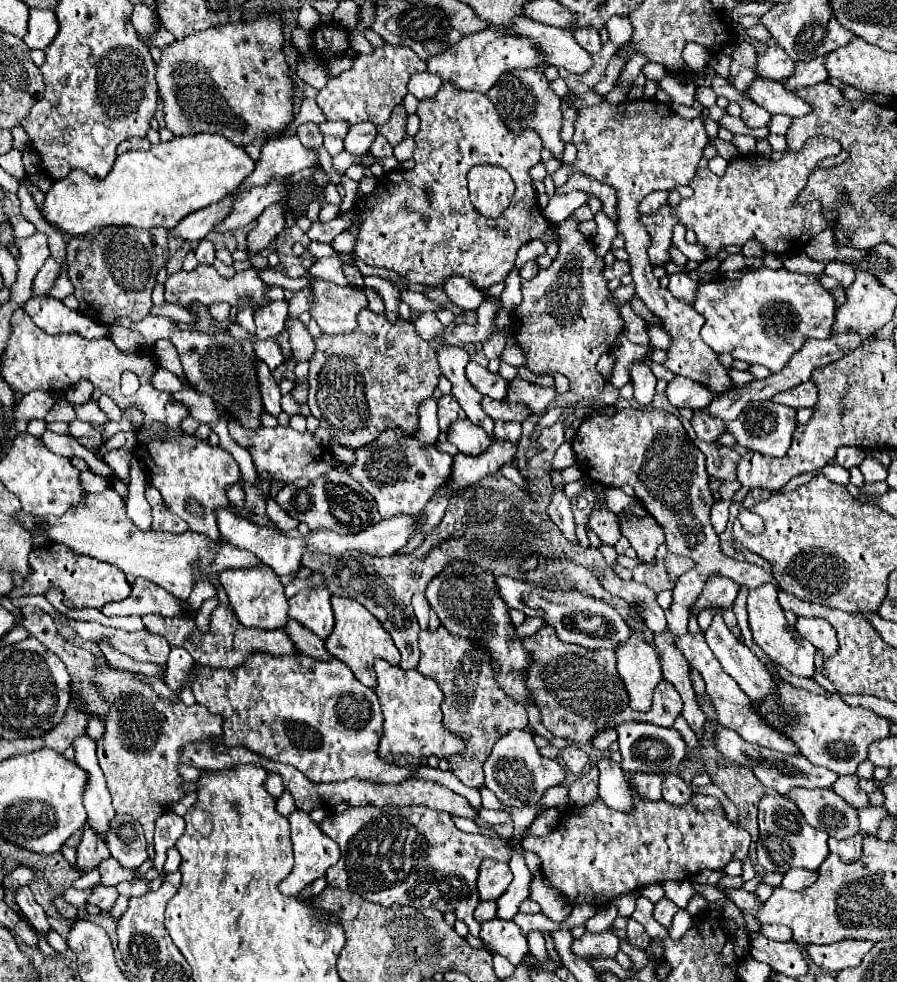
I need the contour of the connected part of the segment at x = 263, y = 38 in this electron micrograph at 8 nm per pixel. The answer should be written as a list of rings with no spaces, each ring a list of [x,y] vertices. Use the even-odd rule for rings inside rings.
[[[267,11],[261,13],[255,21],[247,23],[247,21],[235,21],[235,23],[225,23],[225,25],[217,25],[217,27],[209,27],[205,31],[199,31],[197,35],[189,35],[181,41],[173,41],[167,47],[161,47],[161,59],[157,63],[157,87],[159,87],[159,97],[163,99],[163,117],[165,117],[165,127],[177,137],[177,135],[197,135],[201,131],[205,133],[217,133],[227,137],[231,143],[237,143],[239,147],[247,147],[253,141],[267,141],[267,139],[275,139],[279,137],[293,121],[295,121],[295,113],[293,113],[293,81],[289,77],[289,63],[285,61],[285,53],[283,53],[283,45],[285,45],[285,37],[283,37],[283,21],[277,13]]]

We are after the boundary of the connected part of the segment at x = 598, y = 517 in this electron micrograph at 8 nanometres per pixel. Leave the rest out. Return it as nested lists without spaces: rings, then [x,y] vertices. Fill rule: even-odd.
[[[605,503],[591,513],[589,527],[595,531],[595,535],[597,535],[605,545],[615,545],[615,543],[621,539],[617,515],[611,513],[611,511],[605,507]]]

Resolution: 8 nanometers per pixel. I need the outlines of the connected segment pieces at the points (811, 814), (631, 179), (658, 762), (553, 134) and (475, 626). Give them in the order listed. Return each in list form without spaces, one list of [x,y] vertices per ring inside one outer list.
[[[793,789],[787,795],[801,809],[805,821],[829,837],[847,839],[859,833],[859,813],[833,789]]]
[[[637,99],[623,101],[619,105],[611,105],[603,101],[597,107],[581,107],[579,117],[575,121],[573,143],[577,147],[577,161],[571,165],[561,165],[551,177],[555,189],[563,187],[569,179],[571,171],[583,171],[595,177],[601,183],[611,185],[617,191],[617,231],[625,239],[625,251],[629,253],[631,277],[635,281],[637,295],[657,317],[663,319],[665,331],[673,337],[673,345],[667,351],[667,361],[663,367],[673,371],[675,375],[691,377],[701,385],[709,387],[715,393],[727,391],[731,387],[727,369],[717,363],[717,353],[703,343],[699,337],[699,329],[703,325],[703,315],[699,315],[689,303],[681,303],[681,299],[673,297],[671,291],[659,285],[659,279],[651,273],[651,263],[647,257],[649,249],[649,233],[639,221],[639,203],[653,191],[673,189],[675,185],[687,185],[689,179],[697,171],[697,163],[701,159],[701,151],[707,145],[709,137],[705,133],[703,121],[699,119],[681,119],[669,105],[661,101]]]
[[[621,723],[617,727],[619,733],[619,743],[621,743],[621,755],[623,755],[623,771],[625,773],[677,773],[677,765],[685,757],[685,741],[675,729],[667,727],[657,727],[651,723]]]
[[[529,69],[529,71],[509,71],[501,75],[501,79],[491,87],[487,97],[495,105],[499,117],[505,121],[505,125],[511,129],[511,133],[521,133],[527,129],[537,131],[537,135],[543,141],[543,147],[551,151],[555,159],[561,161],[565,141],[561,139],[561,109],[559,109],[559,97],[549,89],[549,81],[543,77],[543,69]]]
[[[453,561],[445,567],[445,571],[429,581],[425,597],[435,609],[441,625],[451,635],[465,635],[465,639],[477,639],[477,643],[489,647],[489,655],[497,659],[497,683],[505,687],[509,699],[517,699],[523,707],[535,705],[525,683],[525,671],[531,667],[533,657],[525,651],[523,639],[513,635],[515,625],[509,619],[509,607],[505,607],[501,595],[497,595],[497,583],[491,571],[485,571],[473,563]]]

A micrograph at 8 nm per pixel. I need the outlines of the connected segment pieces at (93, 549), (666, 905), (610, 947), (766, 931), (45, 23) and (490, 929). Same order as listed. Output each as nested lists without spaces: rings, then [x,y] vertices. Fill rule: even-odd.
[[[109,487],[103,493],[89,493],[79,507],[69,509],[61,517],[33,517],[25,515],[23,511],[17,515],[25,529],[33,531],[37,529],[37,523],[45,523],[49,541],[63,543],[75,553],[91,555],[99,561],[113,563],[125,573],[133,573],[137,577],[145,577],[171,595],[179,599],[189,599],[193,587],[197,581],[217,581],[221,571],[225,569],[249,569],[249,567],[261,567],[263,563],[249,555],[249,551],[237,549],[225,541],[209,541],[209,537],[193,531],[185,531],[181,535],[173,533],[159,533],[159,531],[139,531],[133,521],[127,517],[121,495]],[[197,561],[197,571],[193,569],[193,563]]]
[[[663,897],[661,901],[657,901],[655,903],[655,909],[653,909],[653,917],[663,925],[663,927],[671,927],[671,921],[673,921],[673,915],[679,911],[679,907],[671,901],[671,899],[667,899],[667,897]]]
[[[603,931],[603,933],[585,933],[579,941],[571,945],[571,951],[589,961],[595,957],[615,957],[619,951],[619,937],[613,931]]]
[[[761,923],[761,931],[767,939],[773,939],[773,941],[791,941],[793,939],[793,933],[789,931],[789,927],[783,927],[783,925]]]
[[[31,9],[29,13],[29,33],[25,35],[25,43],[29,49],[45,49],[57,35],[59,23],[53,11]]]
[[[489,919],[481,923],[481,941],[489,951],[503,955],[513,965],[517,965],[529,951],[527,939],[519,925],[505,919]]]

